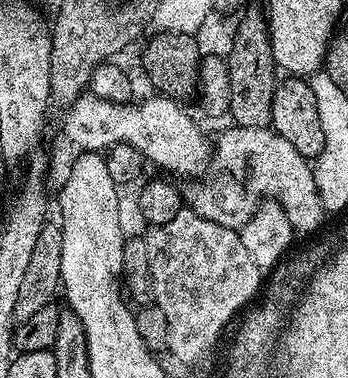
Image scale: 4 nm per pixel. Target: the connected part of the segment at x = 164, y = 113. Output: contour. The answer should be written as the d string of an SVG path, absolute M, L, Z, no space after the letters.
M84 94L70 101L68 108L71 109L63 120L63 132L69 143L76 144L79 150L87 154L102 153L115 144L132 144L142 154L144 161L151 163L152 160L157 167L169 172L188 172L191 176L202 177L212 163L213 144L210 139L207 141L206 134L195 125L194 118L183 107L180 101L162 94L151 94L148 100L141 101L139 105L135 105L135 102L115 103L92 94Z

